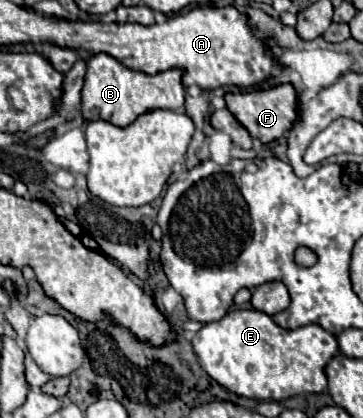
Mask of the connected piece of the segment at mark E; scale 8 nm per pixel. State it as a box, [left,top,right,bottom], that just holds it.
[193,311,341,401]

